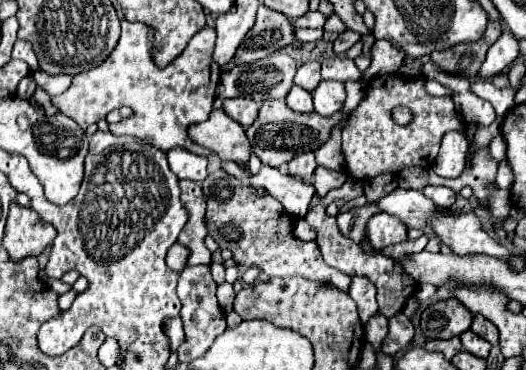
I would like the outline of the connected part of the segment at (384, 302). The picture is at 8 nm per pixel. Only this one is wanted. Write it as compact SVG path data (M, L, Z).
M349 177L349 179L345 181L345 185L341 185L341 187L337 187L337 189L331 189L325 197L321 197L321 201L307 213L305 221L307 221L311 227L315 227L317 233L319 233L315 241L317 241L317 245L319 245L319 249L321 249L321 255L323 255L325 263L329 263L331 267L339 267L339 269L341 269L343 273L347 273L347 275L365 275L365 277L369 277L369 279L373 281L373 285L377 287L379 311L381 311L385 317L391 317L391 315L395 315L395 313L399 313L399 311L403 309L405 301L415 293L417 283L411 281L409 277L405 279L405 275L399 271L399 265L401 265L399 261L395 261L395 259L391 259L391 257L383 257L383 255L365 253L359 243L347 239L345 235L341 235L335 217L329 217L329 215L325 213L325 209L327 209L327 205L329 205L331 201L335 201L335 199L357 199L359 195L363 195L363 183L359 183L359 179L351 179L351 177Z

